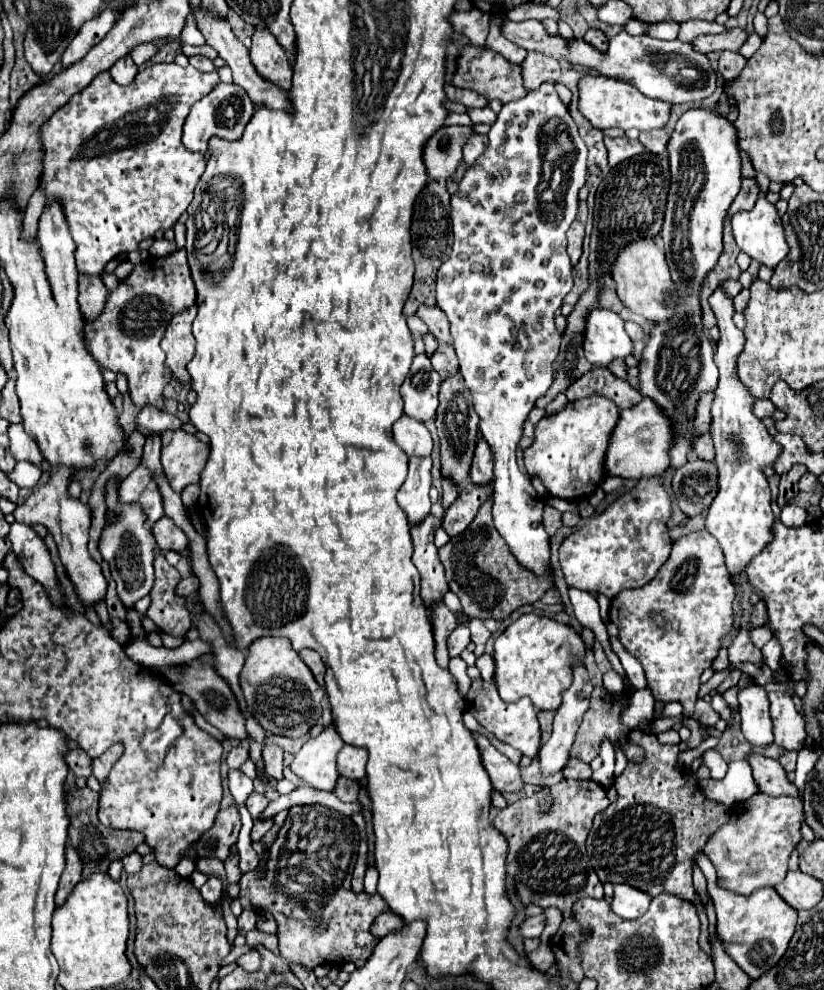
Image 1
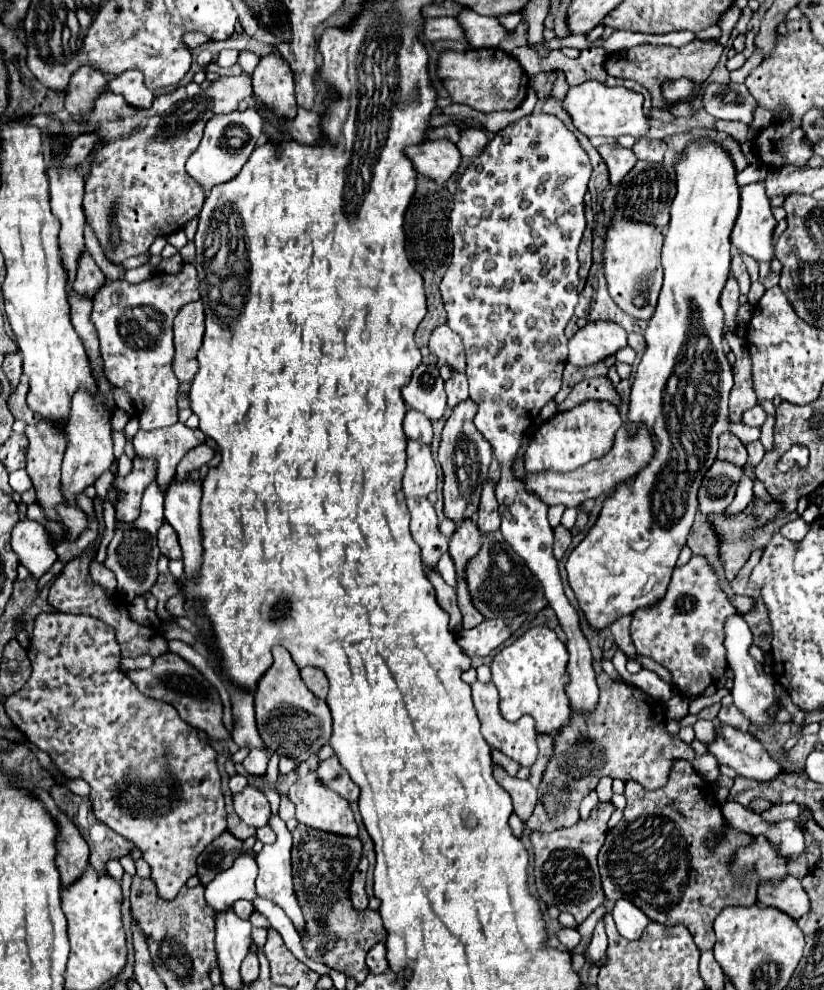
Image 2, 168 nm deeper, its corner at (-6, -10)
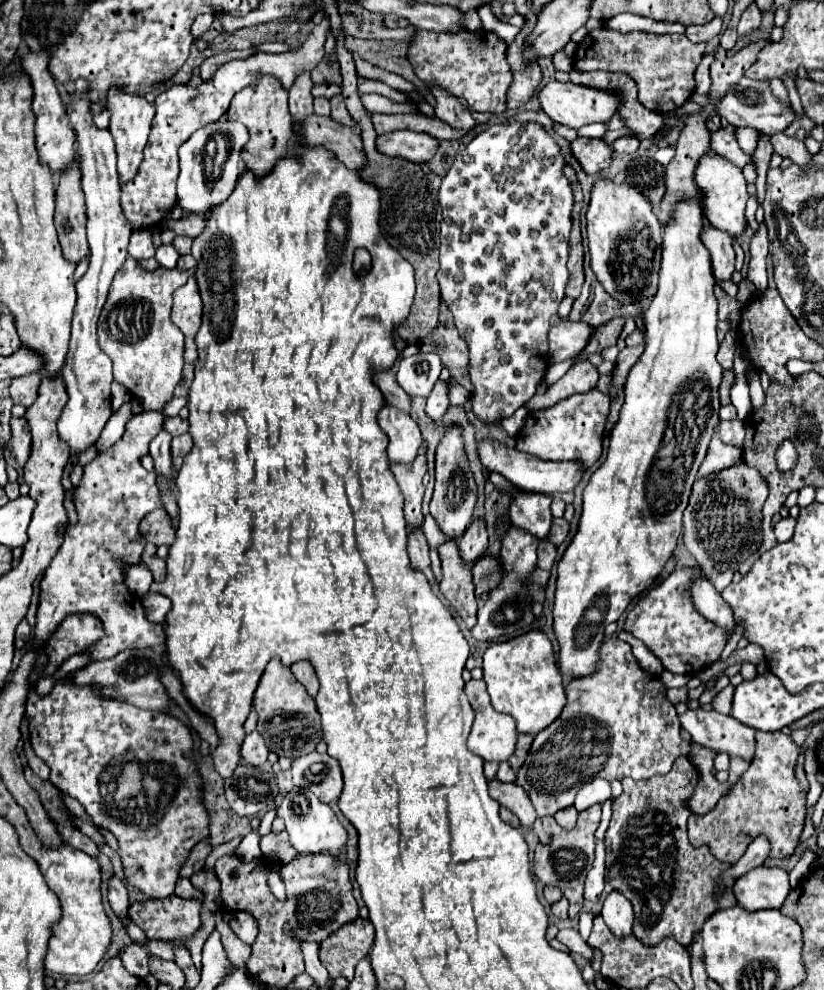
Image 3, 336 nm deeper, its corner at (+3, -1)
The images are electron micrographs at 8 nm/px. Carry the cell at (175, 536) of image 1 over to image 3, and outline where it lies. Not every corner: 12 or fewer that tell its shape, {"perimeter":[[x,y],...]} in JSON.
{"perimeter":[[164,509],[150,511],[140,533],[154,545],[172,545],[176,531]]}

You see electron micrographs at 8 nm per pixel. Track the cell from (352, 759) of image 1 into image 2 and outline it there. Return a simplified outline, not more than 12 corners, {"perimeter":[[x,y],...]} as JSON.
{"perimeter":[[331,756],[319,762],[319,782],[347,802],[357,802],[359,788]]}

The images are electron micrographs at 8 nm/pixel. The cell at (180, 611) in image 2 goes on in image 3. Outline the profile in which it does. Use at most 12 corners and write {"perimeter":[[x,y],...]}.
{"perimeter":[[146,593],[142,605],[152,623],[164,623],[170,599],[162,593]]}

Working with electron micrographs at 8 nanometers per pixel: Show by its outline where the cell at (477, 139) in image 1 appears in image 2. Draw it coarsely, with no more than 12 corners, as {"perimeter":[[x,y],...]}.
{"perimeter":[[461,126],[457,148],[477,156],[487,144],[481,128]]}

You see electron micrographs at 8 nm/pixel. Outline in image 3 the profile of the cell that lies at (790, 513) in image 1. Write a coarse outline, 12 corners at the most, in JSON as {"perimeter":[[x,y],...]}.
{"perimeter":[[780,519],[774,525],[778,541],[790,541],[796,519]]}

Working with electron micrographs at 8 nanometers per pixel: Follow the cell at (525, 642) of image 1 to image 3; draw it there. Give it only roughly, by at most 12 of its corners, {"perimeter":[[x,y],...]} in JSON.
{"perimeter":[[538,629],[484,653],[492,707],[520,733],[566,705],[548,635]]}

